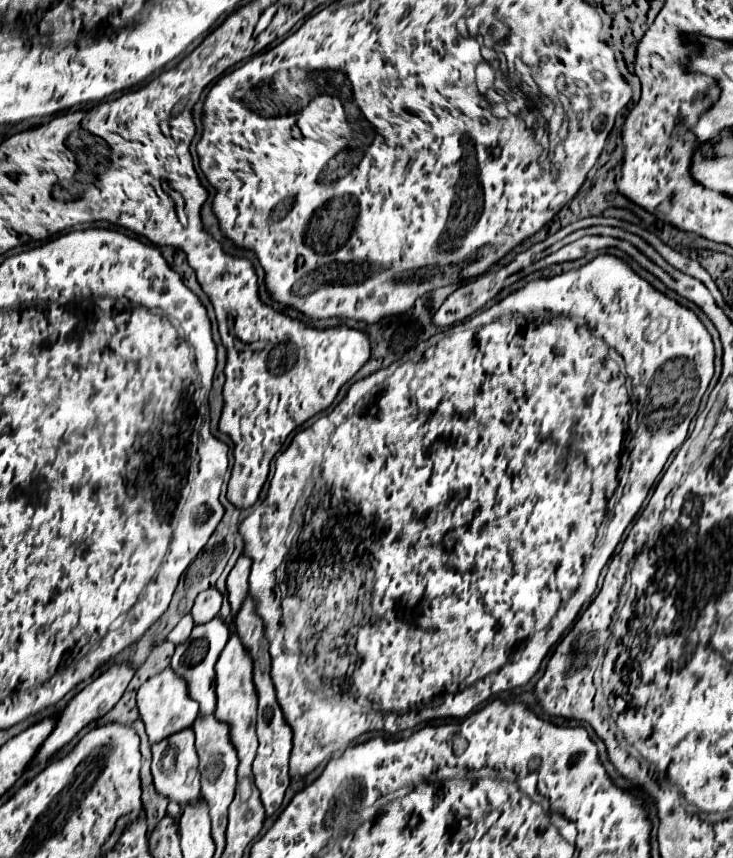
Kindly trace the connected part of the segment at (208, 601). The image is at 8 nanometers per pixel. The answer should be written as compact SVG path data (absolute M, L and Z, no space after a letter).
M211 587L207 591L201 591L197 595L197 599L195 599L193 609L191 609L195 623L211 621L211 617L215 617L219 613L219 609L221 609L221 599L223 597L221 597L221 593L215 587Z

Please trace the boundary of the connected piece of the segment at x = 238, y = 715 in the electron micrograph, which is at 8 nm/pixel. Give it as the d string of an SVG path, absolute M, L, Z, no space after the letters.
M233 631L225 649L221 651L217 665L217 707L215 707L215 717L227 721L231 725L231 739L235 741L235 749L239 753L239 769L237 775L239 779L249 777L251 761L255 759L255 749L257 749L257 733L255 733L255 713L257 713L257 691L253 683L253 661L249 651L243 647L239 641L239 635Z

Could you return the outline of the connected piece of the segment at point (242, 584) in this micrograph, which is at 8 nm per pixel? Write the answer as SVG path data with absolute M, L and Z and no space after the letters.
M241 555L235 563L235 567L231 569L229 577L227 577L227 589L229 589L229 603L231 603L231 611L235 615L235 609L239 609L239 605L243 603L243 597L247 597L249 591L249 573L251 573L251 559Z

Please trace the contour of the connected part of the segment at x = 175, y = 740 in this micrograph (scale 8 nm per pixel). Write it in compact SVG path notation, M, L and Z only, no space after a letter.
M183 729L173 733L171 737L165 737L163 741L151 745L153 763L151 773L155 781L155 789L163 795L167 795L173 801L179 801L181 805L189 805L199 799L199 771L197 771L197 753L195 753L195 735L193 729Z

